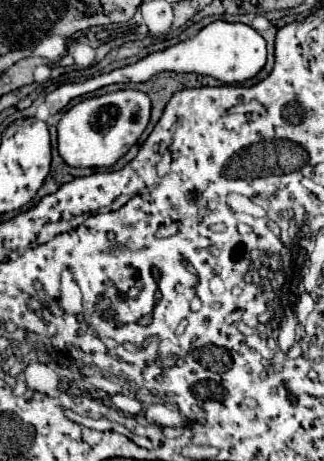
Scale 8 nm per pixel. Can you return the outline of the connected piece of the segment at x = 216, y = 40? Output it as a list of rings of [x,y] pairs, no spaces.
[[[214,21],[210,25],[206,25],[204,29],[200,29],[194,37],[186,39],[186,41],[180,41],[172,47],[166,47],[162,51],[156,51],[156,53],[150,53],[146,55],[144,59],[128,65],[128,67],[120,67],[120,69],[114,69],[112,73],[104,73],[104,75],[98,75],[98,77],[92,77],[92,79],[86,79],[82,83],[66,83],[66,85],[60,85],[58,89],[54,89],[52,93],[46,95],[46,105],[50,107],[52,113],[58,113],[62,111],[72,99],[80,97],[80,95],[86,95],[86,93],[92,93],[100,87],[106,87],[106,85],[112,85],[112,83],[126,83],[128,81],[134,81],[134,83],[140,83],[140,81],[148,81],[150,77],[162,73],[162,71],[176,71],[176,73],[200,73],[200,75],[210,75],[210,77],[216,77],[224,83],[240,83],[240,81],[246,81],[246,79],[252,79],[266,63],[266,41],[262,39],[262,35],[258,31],[254,31],[252,27],[244,25],[244,23],[228,23],[228,21]]]

